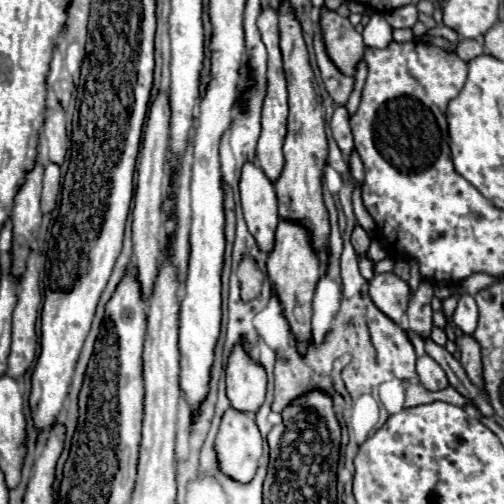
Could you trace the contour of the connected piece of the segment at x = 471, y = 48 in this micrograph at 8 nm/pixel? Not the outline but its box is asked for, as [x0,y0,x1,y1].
[456,40,484,62]

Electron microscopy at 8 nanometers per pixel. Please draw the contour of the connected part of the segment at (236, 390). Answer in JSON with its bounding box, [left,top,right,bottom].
[226,346,266,412]

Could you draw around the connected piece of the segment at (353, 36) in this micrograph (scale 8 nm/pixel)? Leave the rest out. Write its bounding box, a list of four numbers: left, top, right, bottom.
[320,10,364,76]

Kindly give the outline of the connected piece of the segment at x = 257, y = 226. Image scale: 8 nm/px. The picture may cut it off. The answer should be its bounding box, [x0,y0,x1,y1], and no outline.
[240,162,280,252]

